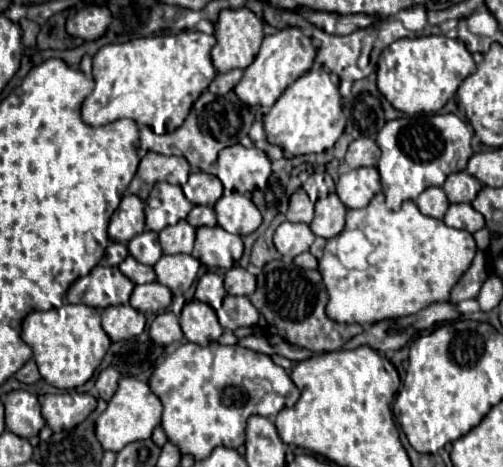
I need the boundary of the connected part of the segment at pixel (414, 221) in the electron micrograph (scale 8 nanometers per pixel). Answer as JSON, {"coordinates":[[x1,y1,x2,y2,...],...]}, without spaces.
{"coordinates":[[376,194,366,208,348,210,346,230,354,228,360,228,374,246,368,268,344,268,336,256,334,244,326,244,318,268,330,298,326,314,336,322,372,324,386,318,416,314,434,302,446,302,450,288,468,270,476,254,470,232,448,228,442,220,424,216,412,200,406,200,402,208,394,212,384,204,384,194]]}

